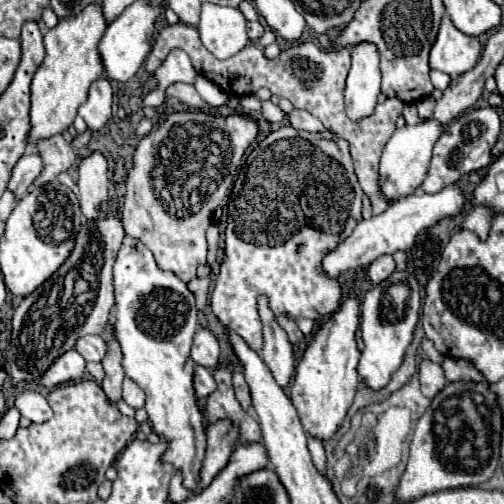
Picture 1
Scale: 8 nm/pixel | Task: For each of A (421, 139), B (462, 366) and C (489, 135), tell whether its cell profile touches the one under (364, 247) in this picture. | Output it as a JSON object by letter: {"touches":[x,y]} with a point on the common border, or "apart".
{"A":{"touches":[404,196]},"B":"apart","C":{"touches":[435,192]}}

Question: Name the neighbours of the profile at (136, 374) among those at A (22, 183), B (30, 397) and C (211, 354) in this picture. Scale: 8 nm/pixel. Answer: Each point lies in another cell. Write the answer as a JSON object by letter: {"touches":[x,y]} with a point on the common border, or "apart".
{"A":"apart","B":"apart","C":{"touches":[191,346]}}

